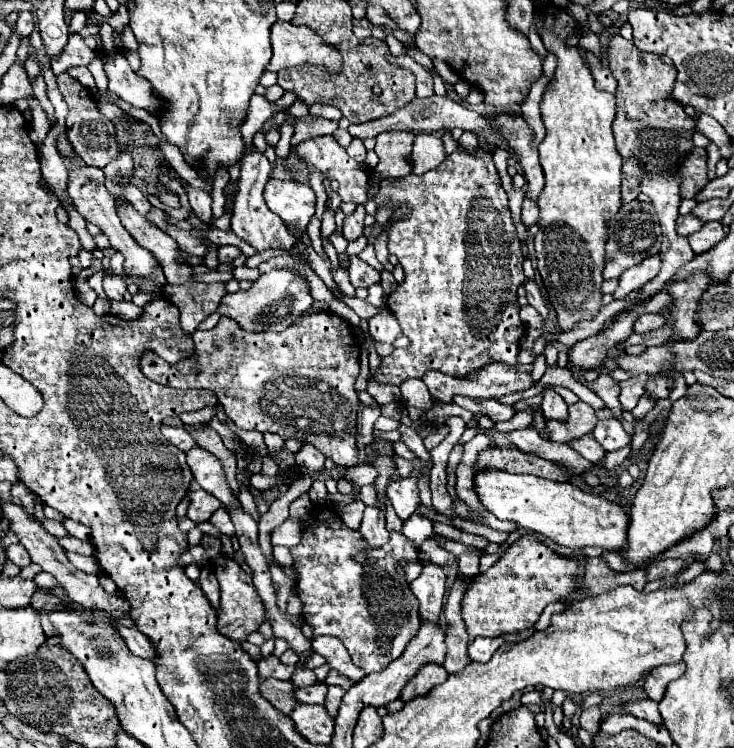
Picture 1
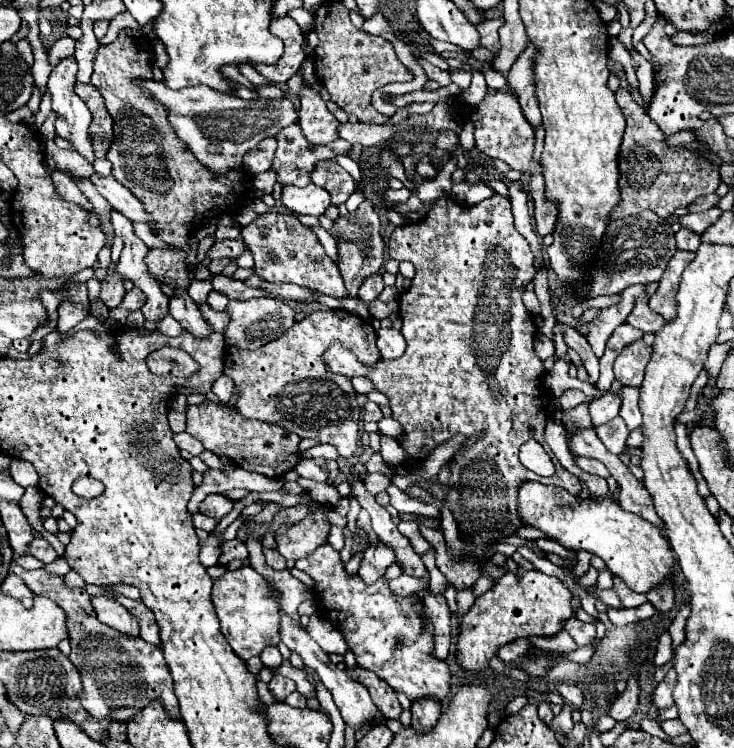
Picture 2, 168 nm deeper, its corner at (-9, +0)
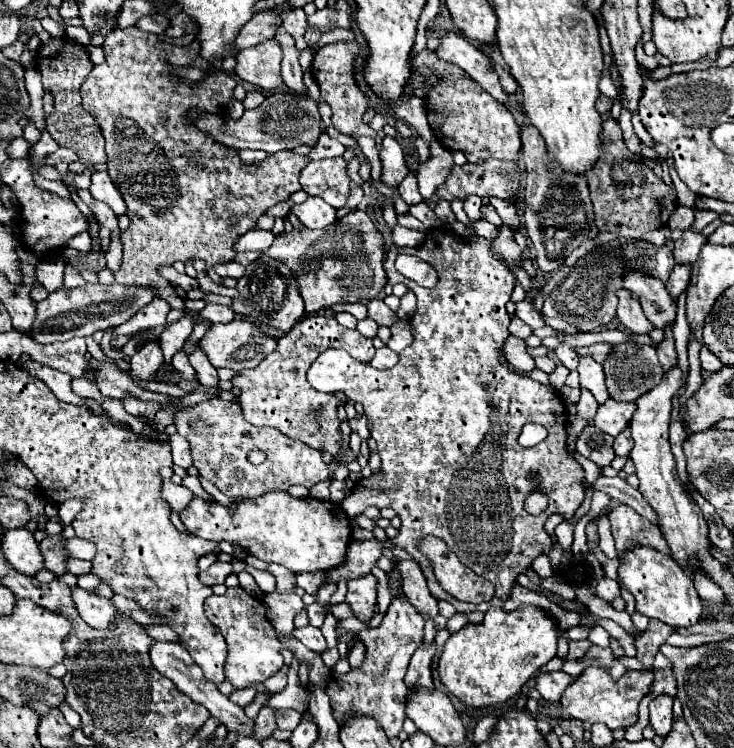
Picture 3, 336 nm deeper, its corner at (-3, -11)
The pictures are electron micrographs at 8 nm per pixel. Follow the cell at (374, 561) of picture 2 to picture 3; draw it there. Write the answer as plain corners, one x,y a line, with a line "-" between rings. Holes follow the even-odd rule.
365,575
349,581
347,605
359,621
369,623
377,605
377,579
373,575

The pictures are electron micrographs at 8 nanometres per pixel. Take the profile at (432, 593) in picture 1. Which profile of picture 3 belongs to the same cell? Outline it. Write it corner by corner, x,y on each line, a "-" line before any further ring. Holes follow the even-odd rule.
421,643
421,647
415,651
411,657
407,675
405,675
405,685
409,689
413,687
423,687
423,689
433,689
433,677
431,677
431,659
435,655
435,643
427,645

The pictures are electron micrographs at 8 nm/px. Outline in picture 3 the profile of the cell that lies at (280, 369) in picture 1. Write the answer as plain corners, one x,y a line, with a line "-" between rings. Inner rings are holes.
309,315
277,341
277,351
265,357
255,369
241,371
231,383
241,389
239,403
249,423
257,427
275,427
291,439
299,439
317,451
331,455
341,453
343,435
339,431
337,409
341,401
335,395
315,391
307,381
307,369
325,349
345,349
359,361
369,361
375,355
373,341
363,337
357,329
341,327
331,315

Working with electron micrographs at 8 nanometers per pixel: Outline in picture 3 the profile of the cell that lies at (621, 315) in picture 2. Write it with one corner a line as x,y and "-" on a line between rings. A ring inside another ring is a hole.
581,357
577,371
581,375
581,387
591,391
591,395
597,399
597,403
605,403
609,399
609,393
605,387
603,367
589,357

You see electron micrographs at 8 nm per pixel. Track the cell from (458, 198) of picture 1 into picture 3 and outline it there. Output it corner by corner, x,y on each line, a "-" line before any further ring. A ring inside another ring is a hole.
499,227
499,237
493,239
493,241
483,239
483,237
477,237
477,239
471,241
471,243
469,243
469,241
459,241
457,237
451,237
451,235
447,235
447,233
443,233
443,231
437,231
437,229
427,231
425,243
419,245
419,247
415,247
415,249
411,249
411,251
413,251
411,255
417,255
419,259
427,261
427,263
437,271
439,281
437,281
437,285
435,285
433,289
421,289
421,287
417,287
415,281
405,279
401,273
397,273
397,269
393,267
393,261
395,261
395,257
397,257
399,253
405,253
405,247
391,245
389,251
387,251
387,259
385,259
387,281
389,281
391,285
395,285
395,283
407,285
407,289
411,289
411,291
415,293
415,297
417,297
417,313
415,313
415,317
411,319
415,341
413,341
407,349
403,349
403,351
399,353
399,363
397,363
393,369
387,369
387,371
369,369
369,363
363,363
363,361
353,359
353,357
351,357
347,351
343,351
343,349
329,349
329,351
321,353
321,355
313,361
311,369
307,371
307,379
309,379
309,383
311,383
317,391
321,391
321,393
335,393
335,391
341,391
341,393
345,393
351,401
357,401
357,403
363,405
365,415
367,415
367,421
369,421
371,437
377,441
379,457
383,459
383,461
381,461
381,469
379,469
377,473
373,473
371,477
361,479
361,481
357,483
357,487
353,489
353,493
351,493
347,499
341,501
341,509
343,509
349,517
355,517
355,515
363,513
365,507
369,507
369,505
375,505
375,507
391,507
391,509
399,515
399,519
401,519
401,529
399,529
399,535
397,535
395,539
387,539
387,541
380,541
378,539
351,541
349,553
347,553
347,565
343,565
343,567
339,567
339,569
333,569
333,571
327,571
327,573
325,573
325,581
327,581
327,583
339,583
341,579
349,581
349,579
359,579
361,575
369,575
371,569
377,565
377,559
383,557
383,549
401,547
401,549
405,549
405,551
413,557
413,561
417,561
417,565
421,567
421,571
423,571
423,575
425,575
425,579
427,579
429,593
431,593
437,601
449,601
449,603
455,607
455,611
459,611
459,613
469,613
469,611
483,611
483,613
485,613
483,603
481,603
481,605
459,603
455,597
445,595
445,591
441,591
441,585
437,583
437,579
435,579
435,575
433,575
433,571
431,571
431,563
427,563
427,559
423,559
423,553
419,553
419,549
417,549
417,541
423,539
423,537
427,537
427,535
435,535
435,537
443,539
443,541
447,543
447,547
459,557
459,561
461,561
463,565
467,565
471,571
475,571
477,575
485,577
487,581
493,581
493,583
495,583
495,589
497,589
497,591
495,591
495,597
489,601
493,607
501,607
501,605
509,599
511,589
517,585
517,577
519,577
519,575
525,575
525,573
531,569
531,563
537,559
539,553
545,553
545,555
549,557
551,567
553,567
555,573
559,573
559,569
561,569
563,565
569,567
569,571
565,573
565,581
567,581
569,585
575,583
575,575
577,575
577,583
589,579
589,573
585,571
585,567
583,567
581,563
579,563
579,567
573,567
573,559
571,559
571,557
563,551
563,547
545,531
545,521
547,521
547,517
551,517
551,515
555,515
555,513
563,515
565,521
571,521
571,519
573,519
575,511
581,507
581,503
583,503
583,499
585,499
585,489
583,489
583,485
581,485
581,483
583,483
583,477
585,477
585,471
583,471
583,467
575,461
575,457
571,457
571,455
567,453
567,449
565,449
565,441
567,441
567,409
565,409
565,403
563,403
559,391
553,389
553,387
545,387
545,385
541,385
541,383
537,383
537,381
533,381
533,379
519,377
519,375
511,373
509,369
505,369
505,367
499,363
499,359
503,357
503,351
501,351
501,349
503,349
503,343
505,343
505,339
509,337
507,327
509,327
509,323
511,323
511,317
509,317
505,305
507,305
507,301
509,301
509,297
511,297
511,293
513,293
515,275
509,273
509,269
507,269
499,259
493,257
493,253
491,253
493,247
507,259
507,263
521,267
521,263
519,263
519,245
513,241
513,231
511,231
509,227
-
525,423
543,423
543,427
549,431
547,439
545,439
541,445
535,445
535,447
529,447
529,449
521,447
521,445
517,443
517,437
519,437
519,433
521,433
521,429
523,429
-
535,487
543,487
545,495
549,497
549,507
547,507
547,511
541,513
541,515
537,515
537,517
529,515
529,513
525,511
525,507
523,507
523,501
525,501
527,493
531,493

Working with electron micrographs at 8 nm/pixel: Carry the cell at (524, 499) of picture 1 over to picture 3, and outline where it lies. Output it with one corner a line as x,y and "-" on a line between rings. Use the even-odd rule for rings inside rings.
633,547
625,553
619,565
619,579
637,599
637,611
649,619
659,619
669,627
691,627
703,613
703,603
693,587
693,581
669,559
651,547

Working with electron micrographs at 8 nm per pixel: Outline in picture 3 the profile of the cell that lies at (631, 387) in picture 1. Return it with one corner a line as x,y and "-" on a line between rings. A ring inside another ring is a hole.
625,429
621,435
615,437
613,449
615,449
615,455
619,455
619,457
627,457
629,455
629,451
633,449
633,439
631,439
631,431
629,429

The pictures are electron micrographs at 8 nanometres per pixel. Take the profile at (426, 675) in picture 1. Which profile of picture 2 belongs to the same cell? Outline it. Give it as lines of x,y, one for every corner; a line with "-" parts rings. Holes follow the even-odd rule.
415,700
411,704
411,714
413,714
411,726
417,732
427,732
437,722
437,718
441,714
441,704
439,704
439,700
437,702
435,700

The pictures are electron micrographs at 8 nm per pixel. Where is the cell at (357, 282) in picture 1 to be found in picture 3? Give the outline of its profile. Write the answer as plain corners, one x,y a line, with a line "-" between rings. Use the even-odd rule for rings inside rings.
373,299
367,303
367,309
369,309
369,317
381,325
381,327
391,327
395,321
397,321
397,315
381,301
381,299

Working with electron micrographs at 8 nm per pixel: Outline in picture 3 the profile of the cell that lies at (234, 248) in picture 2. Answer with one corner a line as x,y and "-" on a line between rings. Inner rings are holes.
231,261
231,263
221,263
215,267
219,277
233,277
233,279
241,279
241,275
245,275
245,267

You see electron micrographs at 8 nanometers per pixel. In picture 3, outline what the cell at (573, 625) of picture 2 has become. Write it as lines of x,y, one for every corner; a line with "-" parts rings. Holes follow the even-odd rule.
585,669
583,675
577,679
575,685
571,685
561,699
563,709
569,713
571,719
587,721
587,723
603,723
611,731
613,729
627,729
639,721
639,703
645,695
649,695
653,683
651,671
627,671
621,679
613,681
609,671
601,669

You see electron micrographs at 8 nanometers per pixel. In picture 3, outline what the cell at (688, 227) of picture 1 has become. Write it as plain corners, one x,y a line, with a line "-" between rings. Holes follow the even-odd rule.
677,265
677,267
671,271
671,277
669,277
669,281
665,283
665,287
667,287
667,291
669,291
669,295
671,295
673,299
677,299
677,297
687,289
687,285
689,285
689,275
691,275
691,267
687,267
687,265

